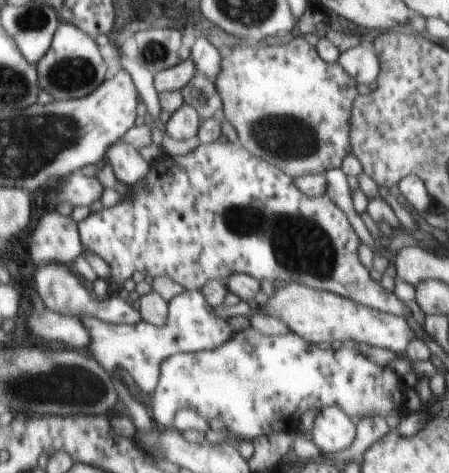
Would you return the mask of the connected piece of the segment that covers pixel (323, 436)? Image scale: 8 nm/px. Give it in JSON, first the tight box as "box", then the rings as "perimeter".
{"box":[311,406,355,456],"perimeter":[[[336,406],[320,408],[313,420],[311,440],[326,456],[343,451],[353,442],[355,424]]]}

